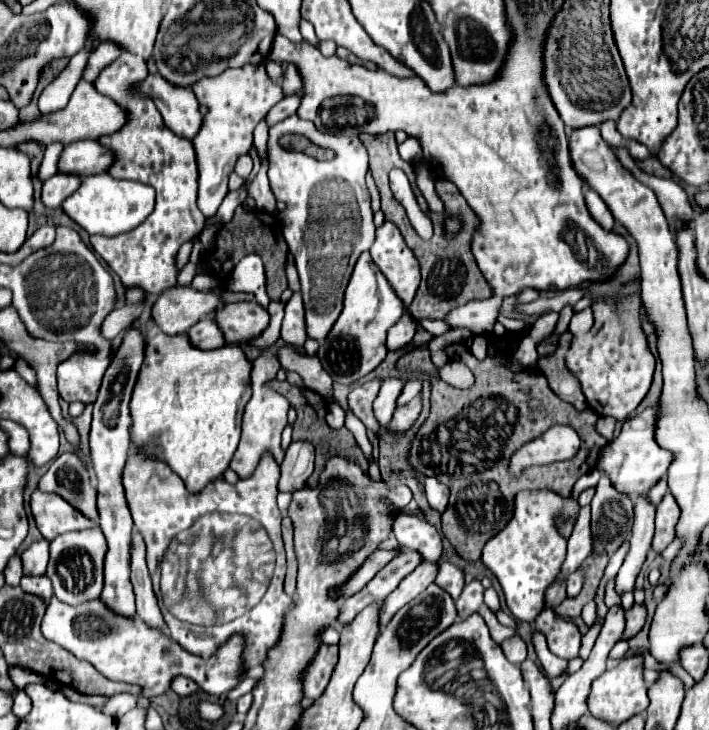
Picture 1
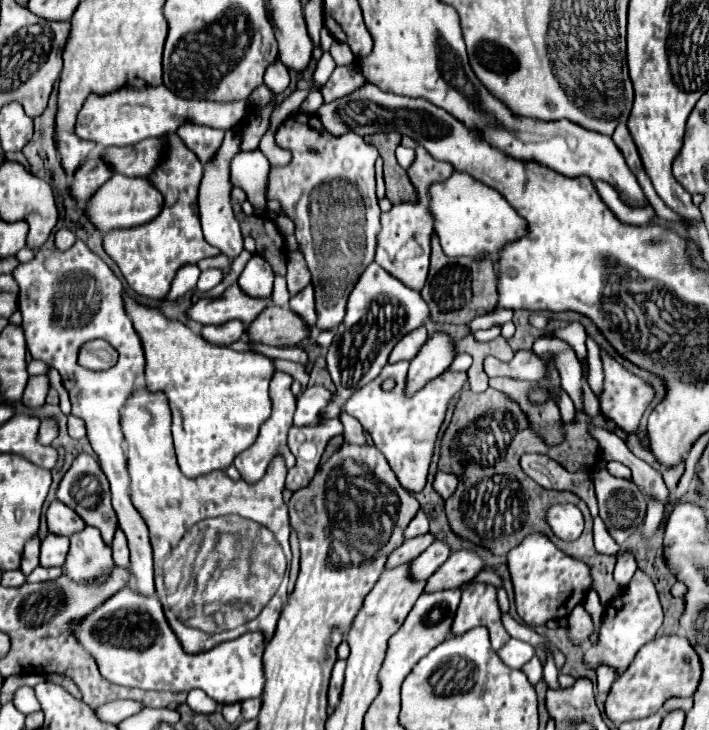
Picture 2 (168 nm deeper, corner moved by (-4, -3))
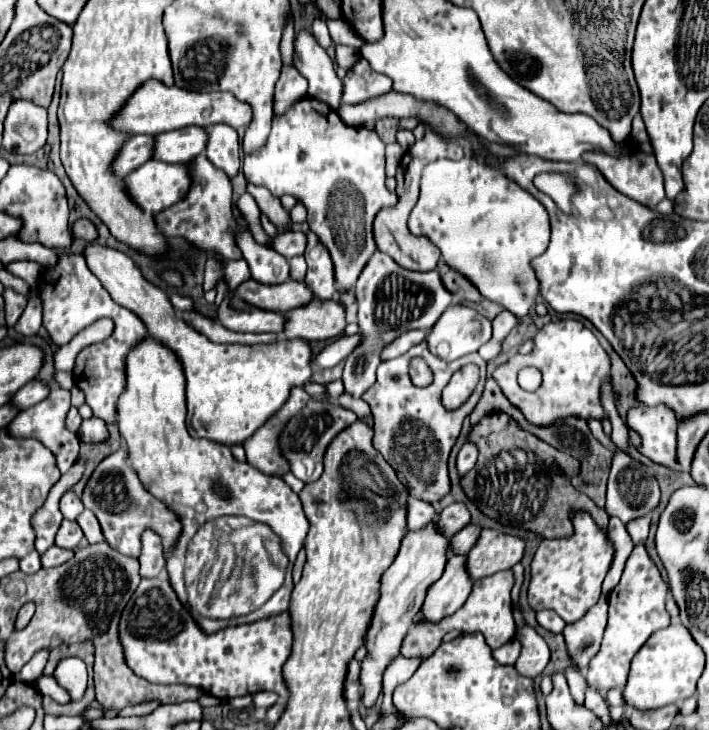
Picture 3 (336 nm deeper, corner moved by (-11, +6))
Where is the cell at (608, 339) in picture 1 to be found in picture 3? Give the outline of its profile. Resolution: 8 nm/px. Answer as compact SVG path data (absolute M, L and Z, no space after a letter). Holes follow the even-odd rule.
M665 405L656 409L635 407L627 413L629 429L637 431L641 445L637 451L657 465L677 471L677 419L675 413Z

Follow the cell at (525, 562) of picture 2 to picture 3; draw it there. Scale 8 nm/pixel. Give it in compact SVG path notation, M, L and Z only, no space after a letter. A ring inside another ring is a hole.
M583 513L575 533L567 539L543 539L537 555L531 563L531 585L529 585L529 605L535 611L551 609L565 623L579 621L601 595L601 583L613 563L613 543L597 527L597 523Z

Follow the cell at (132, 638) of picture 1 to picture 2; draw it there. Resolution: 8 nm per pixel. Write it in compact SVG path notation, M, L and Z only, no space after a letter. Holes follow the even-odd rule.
M132 588L118 590L84 618L72 620L70 628L76 642L94 656L102 676L112 684L168 692L202 688L220 706L244 702L262 694L262 654L266 646L262 632L246 632L208 652L186 654L168 626L158 598L140 596Z

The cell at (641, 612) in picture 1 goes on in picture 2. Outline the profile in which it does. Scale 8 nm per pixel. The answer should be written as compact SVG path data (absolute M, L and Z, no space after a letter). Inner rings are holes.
M636 570L634 578L622 590L622 594L618 594L606 606L604 628L600 628L600 640L596 646L590 646L586 650L584 660L590 668L596 668L600 662L604 662L608 666L614 666L618 672L624 672L624 668L628 668L628 664L634 660L636 652L654 638L656 630L662 624L662 616L662 606L652 580L642 570Z

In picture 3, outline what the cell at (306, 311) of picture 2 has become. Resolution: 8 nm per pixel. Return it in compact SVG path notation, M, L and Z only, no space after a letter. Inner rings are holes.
M307 231L305 259L309 265L305 283L311 287L311 291L315 291L315 297L331 299L337 293L333 261L327 247L319 241L319 237L313 231Z

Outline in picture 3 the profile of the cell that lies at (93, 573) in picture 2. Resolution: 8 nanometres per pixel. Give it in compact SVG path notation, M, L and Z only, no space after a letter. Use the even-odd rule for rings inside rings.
M85 509L85 511L77 517L77 523L79 523L79 527L83 529L83 533L85 533L85 537L87 537L89 543L101 543L101 541L103 541L103 533L101 533L99 521L95 519L93 511Z

